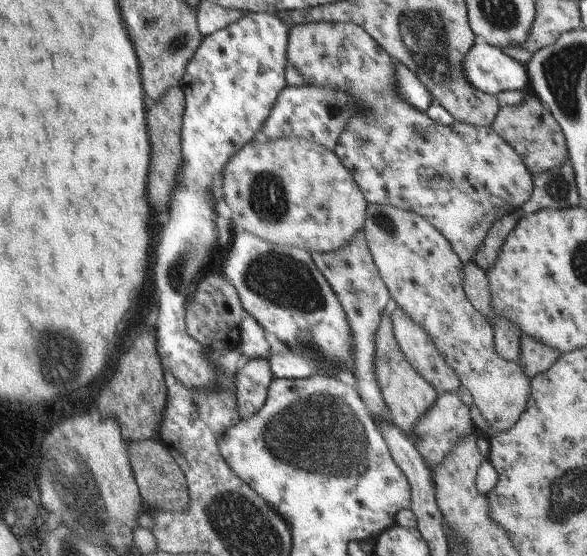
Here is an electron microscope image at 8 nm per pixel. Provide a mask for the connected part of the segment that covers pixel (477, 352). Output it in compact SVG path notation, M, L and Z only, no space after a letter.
M368 203L367 206L367 222L365 222L363 232L375 266L378 268L379 274L383 276L385 286L388 287L389 294L392 298L392 307L399 308L399 310L405 313L405 316L408 316L415 324L424 328L424 331L430 336L430 339L436 346L437 352L440 352L440 355L446 359L446 363L459 377L460 384L470 389L475 406L483 413L483 416L485 416L492 428L491 434L502 433L503 431L511 429L512 426L520 420L521 416L524 414L524 410L527 408L529 398L531 398L532 379L524 373L518 361L510 361L502 357L497 352L496 346L493 346L493 328L491 328L491 324L489 324L487 317L483 316L465 296L462 285L463 261L456 251L453 250L451 243L445 238L445 235L441 231L438 231L428 219L423 218L421 215L412 213L411 211L404 211L397 207L373 205L371 203Z

